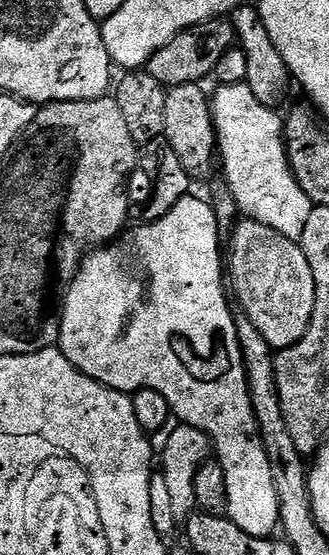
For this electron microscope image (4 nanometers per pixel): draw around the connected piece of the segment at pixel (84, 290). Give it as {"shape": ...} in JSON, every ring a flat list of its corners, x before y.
{"shape":[[189,194,165,214,152,224,140,223,136,232,127,230,122,233,114,242,96,248,88,254,83,263,79,265,78,272,75,273,71,287,67,289,63,297,63,317,61,318,61,330,59,331,59,351,77,368,84,372,89,378,101,382,118,392,134,394,140,392,142,388,152,388,157,390,169,402,171,415,180,424,188,424,194,428,201,429,206,436,211,437,214,451,217,453,219,464,225,470,225,484,227,486,227,511,225,513,228,520,233,521,245,534,250,536,270,537,271,531,279,528,279,503,277,502,277,486,273,482,273,469,269,466,269,454,265,452,262,438,259,437,255,414,251,405,251,394,247,389,247,366,243,361,243,350,239,345,237,336,236,313,231,313,231,308,227,305,227,292,223,289,223,276,225,280,225,256,219,253,219,235,221,229,215,217,214,207,207,204,196,194]]}

